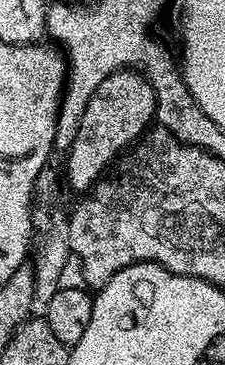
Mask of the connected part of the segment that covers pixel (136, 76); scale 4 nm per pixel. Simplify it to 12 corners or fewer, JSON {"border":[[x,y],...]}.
{"border":[[134,68],[88,100],[65,155],[89,191],[154,121],[154,90]]}

